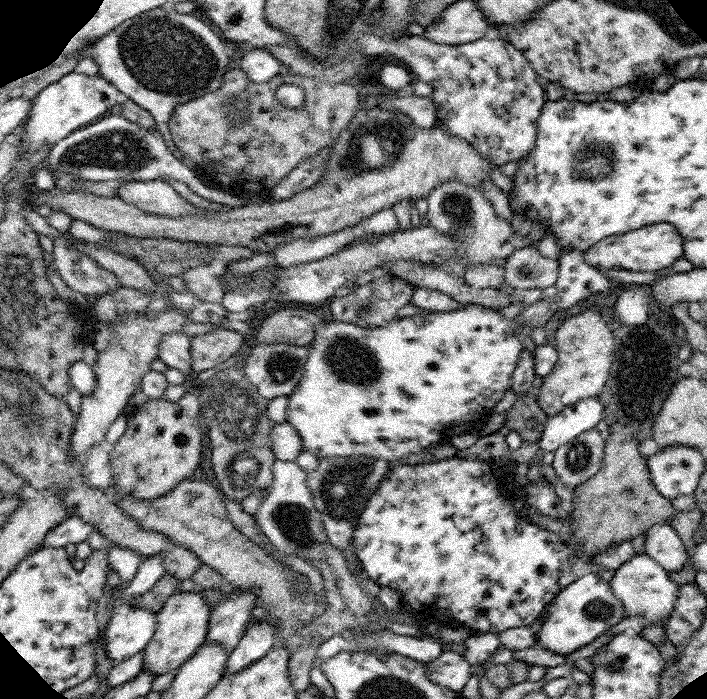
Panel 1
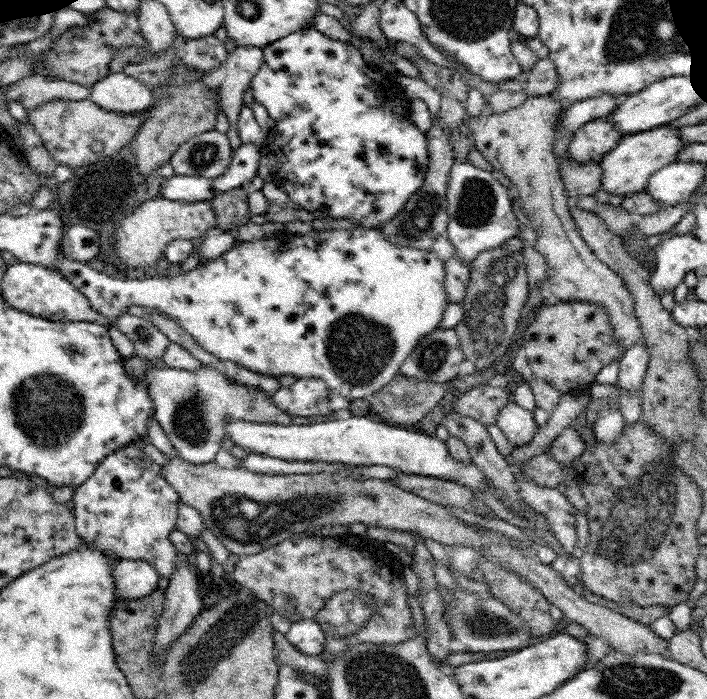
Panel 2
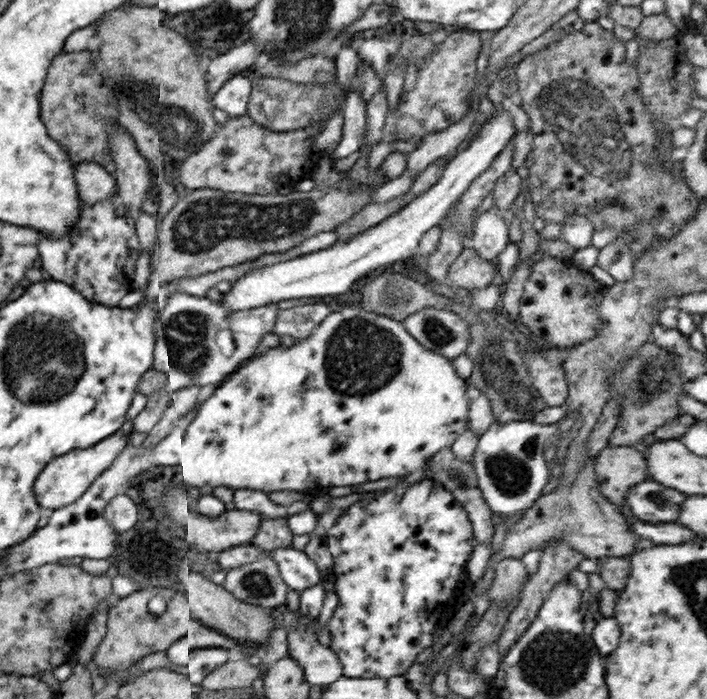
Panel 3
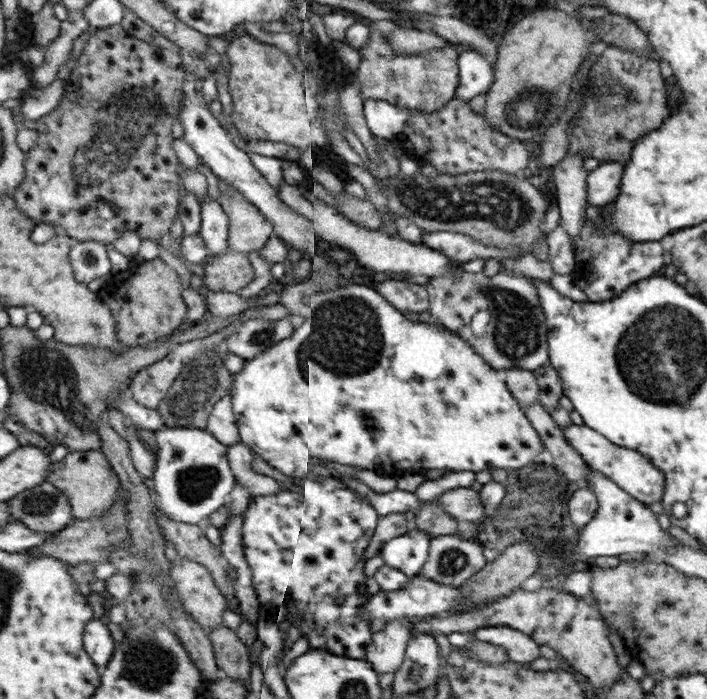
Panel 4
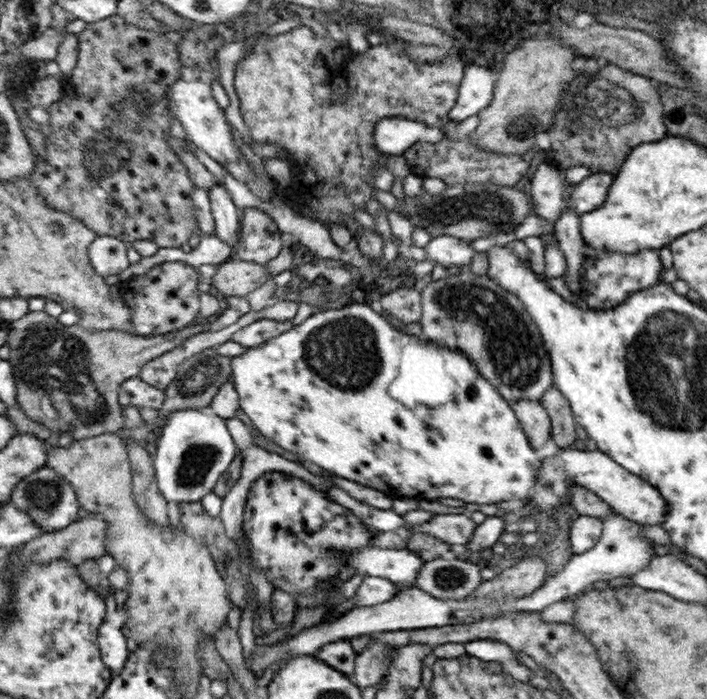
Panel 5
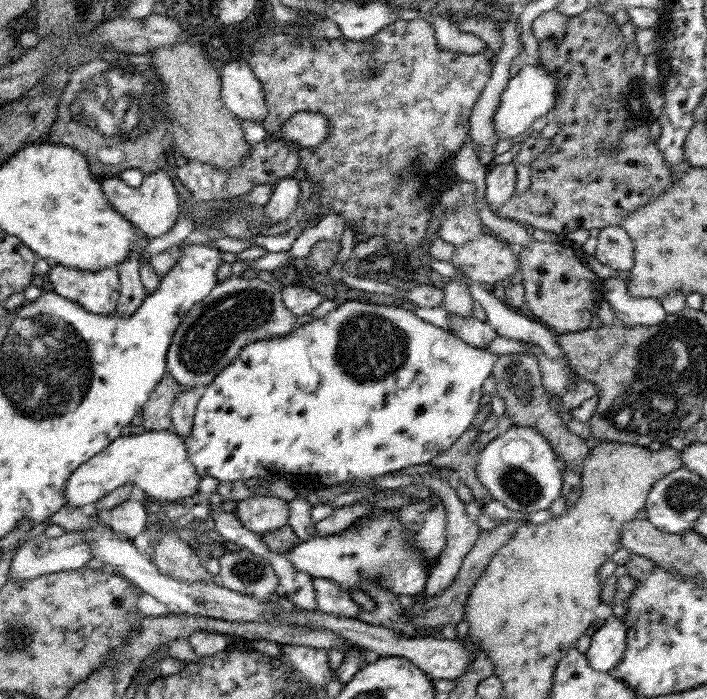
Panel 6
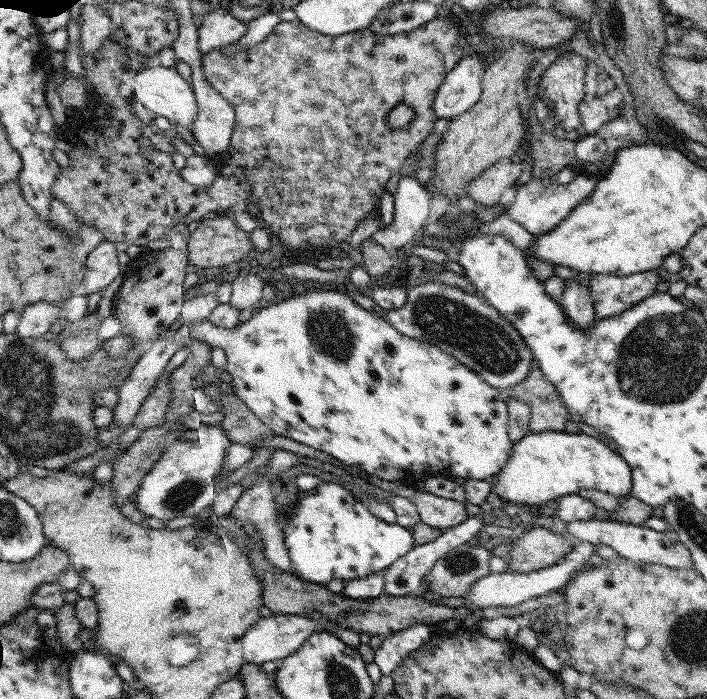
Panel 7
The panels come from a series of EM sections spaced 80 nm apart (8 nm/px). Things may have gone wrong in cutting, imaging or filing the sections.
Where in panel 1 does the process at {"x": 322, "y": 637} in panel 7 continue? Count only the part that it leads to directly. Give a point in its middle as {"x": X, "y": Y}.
{"x": 586, "y": 609}

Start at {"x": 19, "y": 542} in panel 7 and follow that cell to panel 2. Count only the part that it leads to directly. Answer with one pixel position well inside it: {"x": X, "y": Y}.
{"x": 592, "y": 140}

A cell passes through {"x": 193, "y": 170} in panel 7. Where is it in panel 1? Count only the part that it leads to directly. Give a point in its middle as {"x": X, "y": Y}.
{"x": 176, "y": 350}

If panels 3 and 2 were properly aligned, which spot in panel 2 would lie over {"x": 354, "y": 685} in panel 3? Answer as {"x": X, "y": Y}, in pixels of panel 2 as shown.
{"x": 270, "y": 34}

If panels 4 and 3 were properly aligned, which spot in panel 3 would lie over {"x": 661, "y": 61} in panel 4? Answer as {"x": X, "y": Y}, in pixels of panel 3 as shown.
{"x": 46, "y": 64}

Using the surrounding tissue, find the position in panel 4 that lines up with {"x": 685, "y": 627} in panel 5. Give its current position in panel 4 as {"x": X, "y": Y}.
{"x": 689, "y": 600}

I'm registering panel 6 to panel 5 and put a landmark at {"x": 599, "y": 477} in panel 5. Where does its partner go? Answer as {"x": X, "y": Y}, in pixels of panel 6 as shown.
{"x": 121, "y": 461}

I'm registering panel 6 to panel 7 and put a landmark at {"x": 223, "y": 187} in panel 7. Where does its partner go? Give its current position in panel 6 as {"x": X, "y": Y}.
{"x": 480, "y": 197}

